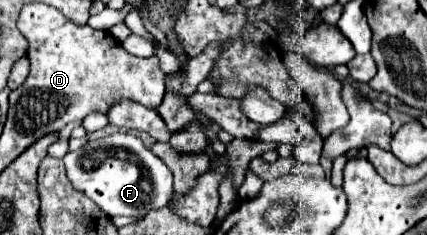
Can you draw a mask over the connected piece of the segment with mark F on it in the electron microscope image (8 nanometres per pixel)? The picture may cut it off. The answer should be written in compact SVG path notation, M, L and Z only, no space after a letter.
M116 133L104 139L88 141L78 151L66 153L64 165L72 187L90 197L108 217L144 217L154 209L166 207L174 193L172 171L162 159L146 149L142 139L132 133Z

